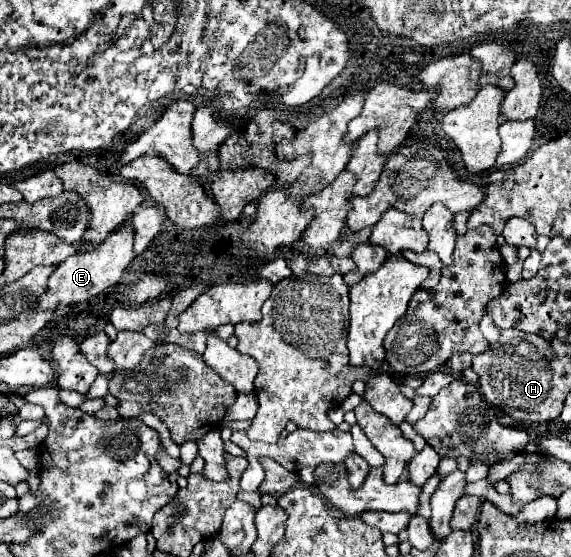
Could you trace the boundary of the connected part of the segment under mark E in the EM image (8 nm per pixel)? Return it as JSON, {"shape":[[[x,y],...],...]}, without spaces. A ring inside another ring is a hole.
{"shape":[[[127,220],[117,230],[109,232],[109,236],[101,244],[97,244],[91,252],[87,250],[87,252],[71,254],[69,260],[61,262],[59,268],[49,276],[49,288],[39,300],[39,310],[55,310],[55,308],[63,308],[67,304],[77,304],[77,302],[89,300],[89,298],[109,290],[111,286],[115,286],[135,256],[133,234],[135,234],[135,230]]]}

